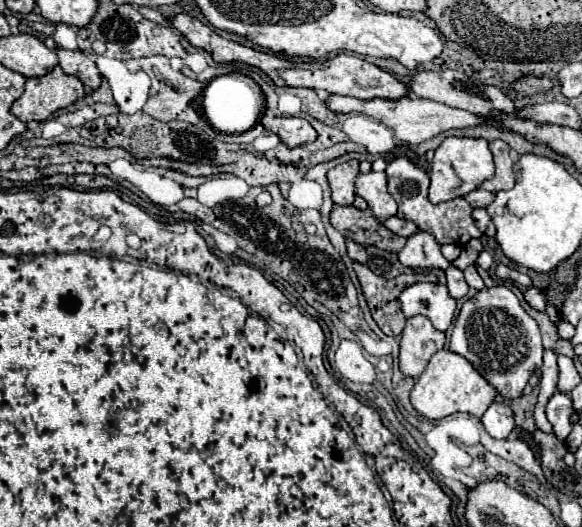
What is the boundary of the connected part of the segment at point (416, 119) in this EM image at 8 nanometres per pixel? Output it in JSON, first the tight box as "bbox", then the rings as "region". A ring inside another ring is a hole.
{"bbox":[326,95,502,143],"region":[[[330,95],[326,97],[326,105],[334,111],[334,113],[364,113],[368,117],[374,117],[378,121],[382,121],[384,125],[392,127],[396,137],[404,143],[422,143],[426,139],[432,139],[444,131],[450,131],[450,129],[458,129],[458,127],[478,127],[478,125],[484,125],[496,117],[500,117],[502,113],[500,111],[490,111],[488,115],[474,115],[474,113],[468,113],[464,109],[454,109],[454,107],[448,107],[444,103],[438,103],[438,101],[432,101],[432,99],[420,99],[420,97],[402,97],[402,99],[356,99],[356,97],[342,97],[342,95]]]}

